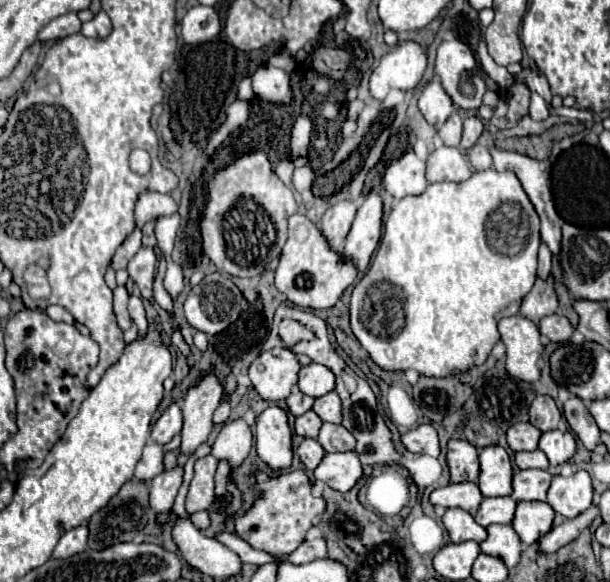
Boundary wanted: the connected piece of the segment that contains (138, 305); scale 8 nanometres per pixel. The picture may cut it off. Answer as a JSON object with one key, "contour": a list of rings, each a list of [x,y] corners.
{"contour":[[[130,296],[128,312],[130,312],[130,318],[134,320],[134,324],[136,324],[136,328],[138,328],[138,338],[140,338],[140,340],[146,338],[146,334],[148,334],[148,316],[146,316],[142,298],[138,298],[138,296]]]}

